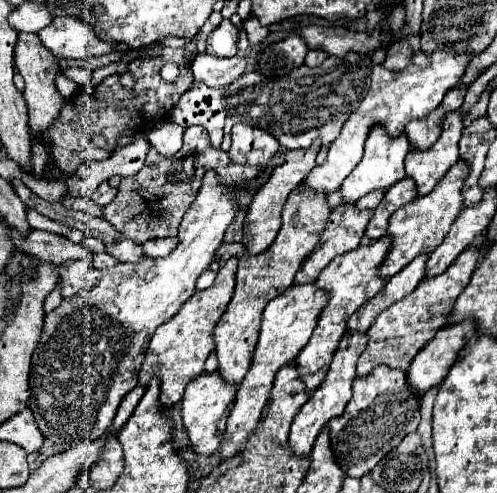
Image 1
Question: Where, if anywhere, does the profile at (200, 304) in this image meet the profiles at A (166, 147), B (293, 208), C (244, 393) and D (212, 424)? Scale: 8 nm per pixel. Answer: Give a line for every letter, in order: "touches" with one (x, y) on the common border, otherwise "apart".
A: apart
B: touches (227, 303)
C: apart
D: touches (187, 385)

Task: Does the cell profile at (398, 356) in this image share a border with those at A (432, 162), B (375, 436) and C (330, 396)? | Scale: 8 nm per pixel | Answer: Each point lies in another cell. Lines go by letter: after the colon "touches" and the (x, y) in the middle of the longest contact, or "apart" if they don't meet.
A: apart
B: touches (378, 366)
C: touches (360, 354)

